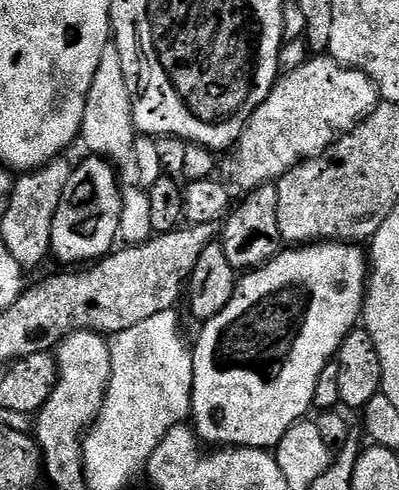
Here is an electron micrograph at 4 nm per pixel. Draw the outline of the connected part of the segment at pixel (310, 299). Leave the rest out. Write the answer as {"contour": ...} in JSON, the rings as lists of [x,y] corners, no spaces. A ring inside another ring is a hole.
{"contour":[[[343,242],[285,247],[261,268],[243,273],[226,310],[203,321],[204,329],[191,349],[194,382],[190,420],[205,445],[275,450],[286,430],[309,415],[318,374],[335,361],[336,351],[364,314],[370,260],[360,248],[359,243]]]}

